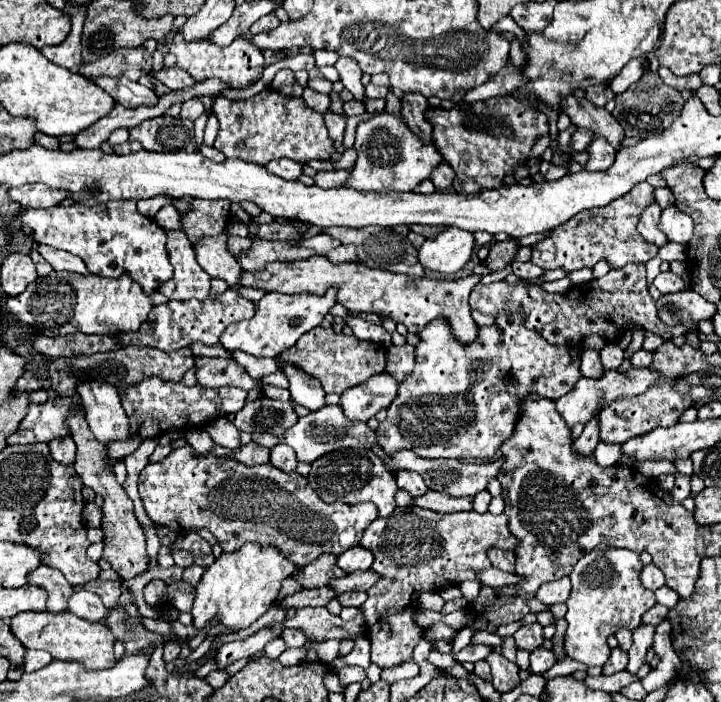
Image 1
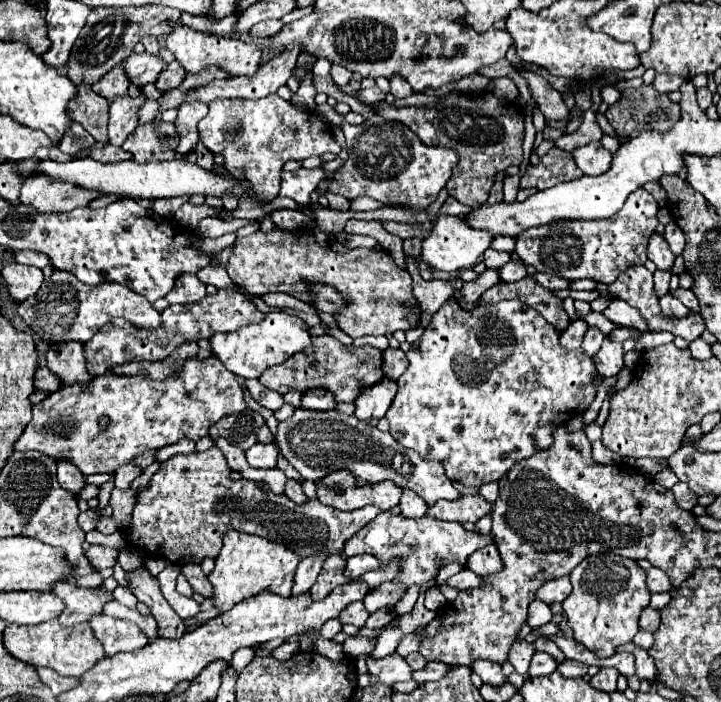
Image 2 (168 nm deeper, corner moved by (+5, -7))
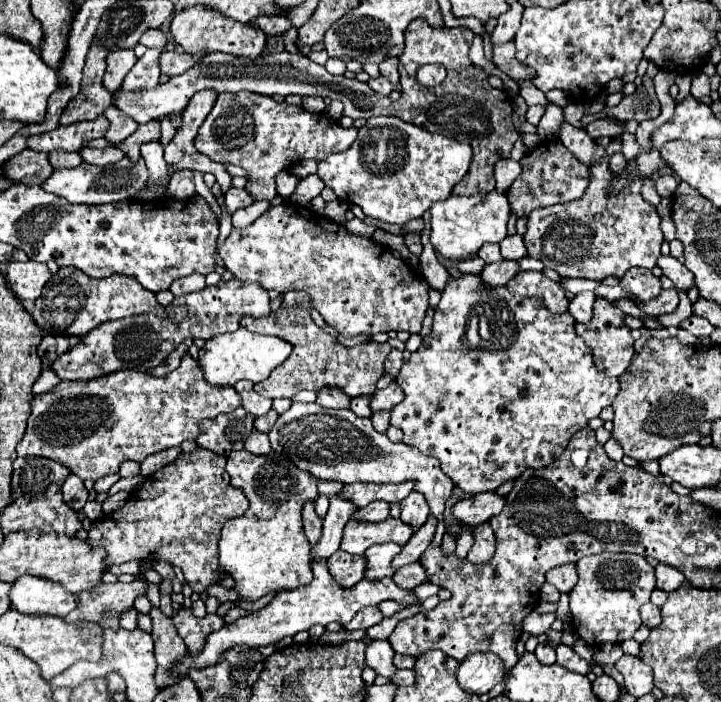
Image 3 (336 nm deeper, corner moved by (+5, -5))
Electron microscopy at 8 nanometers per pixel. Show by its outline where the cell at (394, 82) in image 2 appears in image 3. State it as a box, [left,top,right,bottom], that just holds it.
[380,58,398,84]

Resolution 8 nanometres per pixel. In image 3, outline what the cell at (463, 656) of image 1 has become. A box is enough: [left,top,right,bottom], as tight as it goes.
[390,670,414,686]

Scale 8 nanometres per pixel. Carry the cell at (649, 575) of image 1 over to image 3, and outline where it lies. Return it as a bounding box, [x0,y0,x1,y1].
[656,562,686,592]

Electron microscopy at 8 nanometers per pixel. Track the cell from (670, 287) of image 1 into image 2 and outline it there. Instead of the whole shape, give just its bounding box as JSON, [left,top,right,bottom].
[670,288,700,312]

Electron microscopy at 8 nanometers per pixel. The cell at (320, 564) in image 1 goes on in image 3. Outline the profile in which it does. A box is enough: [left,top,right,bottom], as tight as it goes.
[328,550,366,588]

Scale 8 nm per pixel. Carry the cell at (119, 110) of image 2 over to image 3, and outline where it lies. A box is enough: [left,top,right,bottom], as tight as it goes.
[122,48,162,92]

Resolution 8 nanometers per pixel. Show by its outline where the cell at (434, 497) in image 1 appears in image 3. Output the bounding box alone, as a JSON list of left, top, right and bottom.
[452,492,504,526]

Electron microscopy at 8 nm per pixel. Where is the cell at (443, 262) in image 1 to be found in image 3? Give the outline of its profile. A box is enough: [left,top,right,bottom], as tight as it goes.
[430,190,510,260]

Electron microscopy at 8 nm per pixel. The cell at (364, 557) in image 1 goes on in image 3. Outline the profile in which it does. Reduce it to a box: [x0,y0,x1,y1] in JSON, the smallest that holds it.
[366,544,400,580]

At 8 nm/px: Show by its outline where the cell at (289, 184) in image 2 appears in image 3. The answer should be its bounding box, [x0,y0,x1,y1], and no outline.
[318,116,472,224]

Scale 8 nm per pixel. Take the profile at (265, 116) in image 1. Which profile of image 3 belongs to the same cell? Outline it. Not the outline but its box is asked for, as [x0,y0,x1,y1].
[194,92,358,200]

